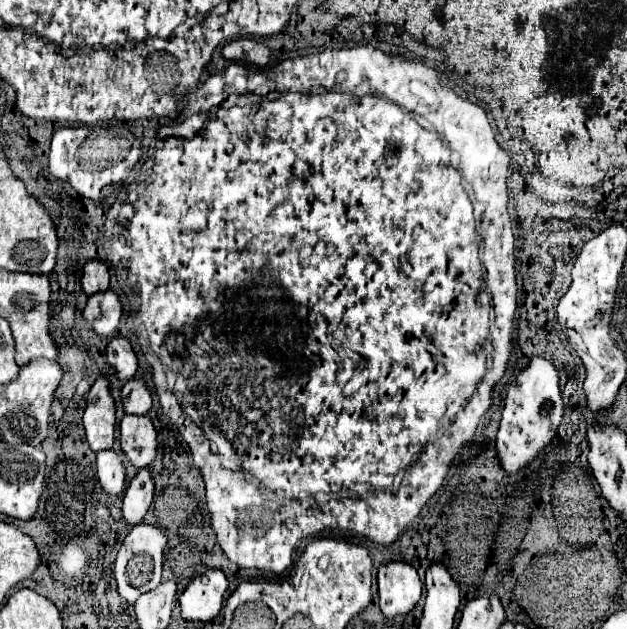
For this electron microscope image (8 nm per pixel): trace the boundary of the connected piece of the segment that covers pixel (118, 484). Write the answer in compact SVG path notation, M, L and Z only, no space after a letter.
M107 449L97 453L97 475L107 493L119 495L125 489L125 465L115 451Z

